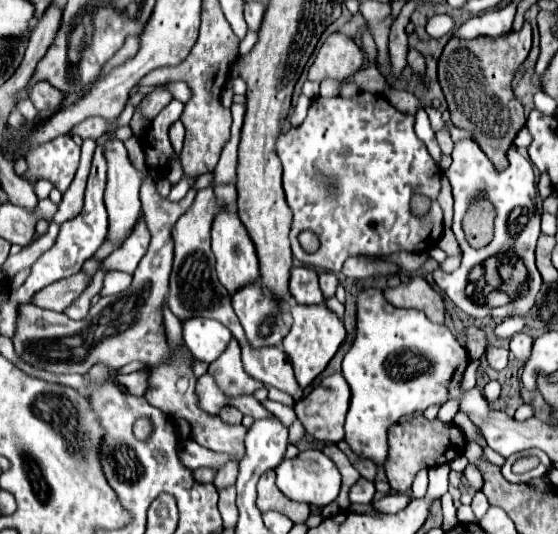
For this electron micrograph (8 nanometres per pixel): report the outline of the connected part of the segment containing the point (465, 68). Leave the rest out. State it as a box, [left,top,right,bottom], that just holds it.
[438,22,532,172]

